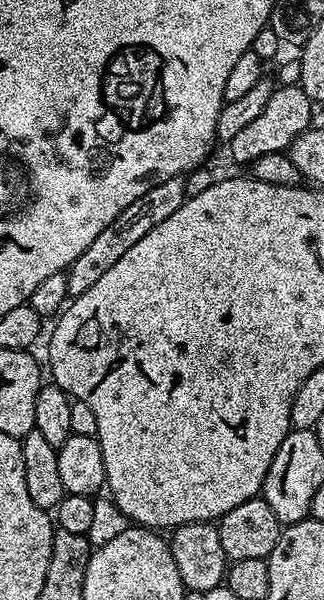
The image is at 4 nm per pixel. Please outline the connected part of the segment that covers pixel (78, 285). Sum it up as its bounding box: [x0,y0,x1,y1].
[67,176,186,297]

